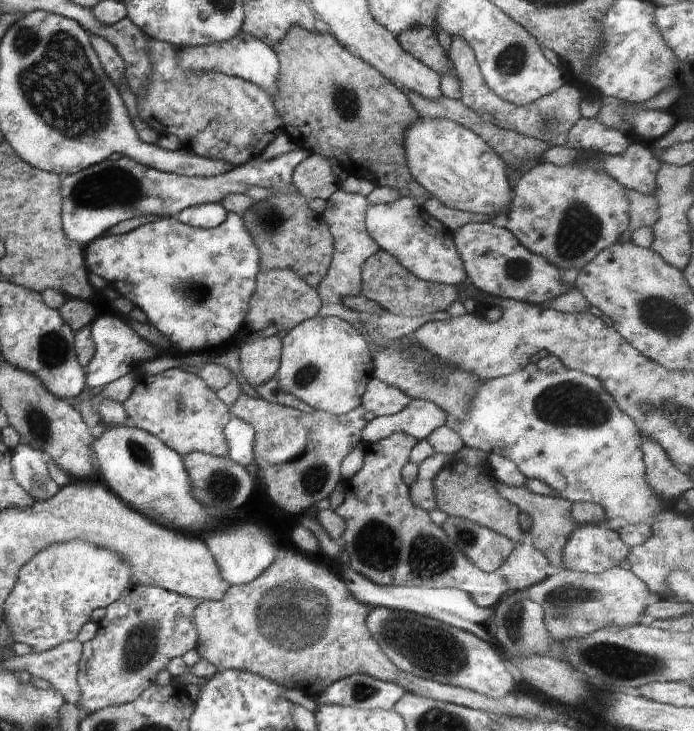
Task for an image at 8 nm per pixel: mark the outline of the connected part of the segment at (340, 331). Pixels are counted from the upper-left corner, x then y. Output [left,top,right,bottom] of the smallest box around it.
[276,315,375,416]

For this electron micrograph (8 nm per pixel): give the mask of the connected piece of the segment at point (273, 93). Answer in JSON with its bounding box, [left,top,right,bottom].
[180,30,280,99]

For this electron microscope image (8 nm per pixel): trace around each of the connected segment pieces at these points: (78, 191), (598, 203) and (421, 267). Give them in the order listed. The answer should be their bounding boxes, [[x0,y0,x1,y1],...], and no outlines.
[[59,146,312,248],[495,162,629,271],[366,197,467,287]]

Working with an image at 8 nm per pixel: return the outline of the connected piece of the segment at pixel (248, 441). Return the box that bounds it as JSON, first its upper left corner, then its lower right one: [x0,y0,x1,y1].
[223,416,255,467]

